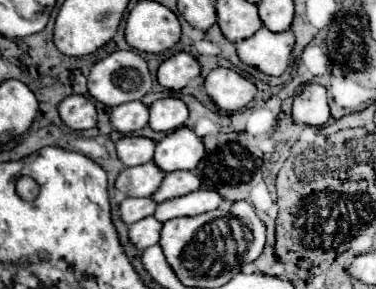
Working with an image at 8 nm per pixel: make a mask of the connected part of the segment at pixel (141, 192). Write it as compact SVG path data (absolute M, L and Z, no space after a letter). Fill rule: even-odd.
M154 163L124 169L116 179L116 191L126 197L150 197L162 183L164 173Z

